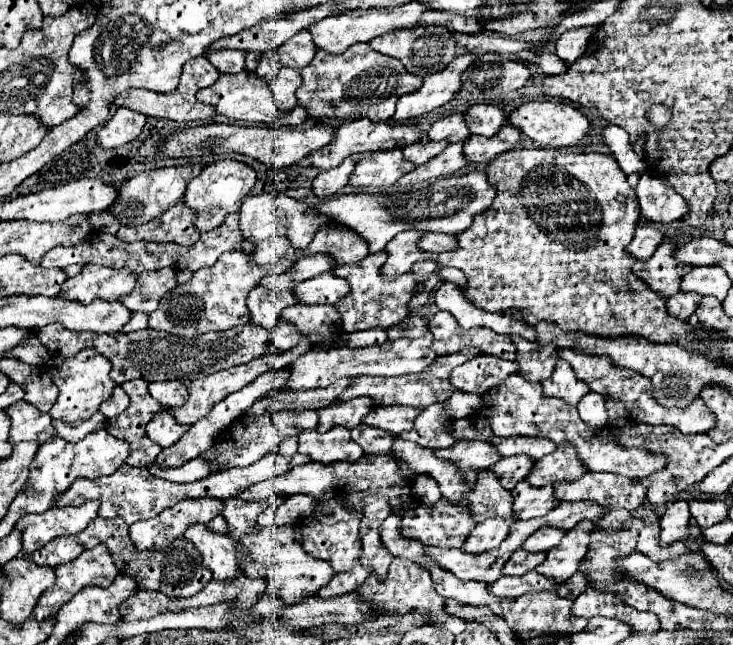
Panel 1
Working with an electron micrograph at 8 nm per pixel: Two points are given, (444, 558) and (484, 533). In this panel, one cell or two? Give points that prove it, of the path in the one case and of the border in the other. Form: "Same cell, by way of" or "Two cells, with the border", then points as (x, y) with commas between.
Two cells, with the border (462, 548), (466, 553), (471, 553), (472, 555), (481, 555), (482, 553), (487, 553), (493, 551), (494, 549), (499, 549), (500, 545), (502, 544)

